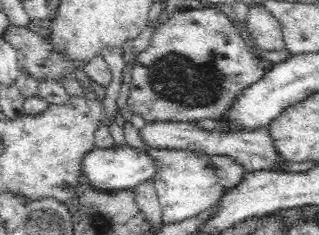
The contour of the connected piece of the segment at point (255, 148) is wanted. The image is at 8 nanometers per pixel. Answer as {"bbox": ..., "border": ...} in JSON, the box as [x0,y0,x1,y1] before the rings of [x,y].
{"bbox":[139,121,290,173],"border":[[[152,121],[145,122],[142,128],[139,128],[139,139],[143,142],[144,146],[151,151],[157,151],[159,149],[182,149],[186,151],[202,151],[208,156],[212,155],[226,155],[233,158],[238,164],[244,167],[245,172],[258,172],[260,170],[268,170],[272,172],[290,173],[290,170],[286,168],[286,159],[278,153],[276,145],[274,145],[274,139],[270,136],[270,129],[268,127],[252,130],[242,130],[242,132],[230,132],[230,134],[215,134],[211,132],[209,125],[201,128],[196,128],[196,125],[189,122],[162,122]]]}

